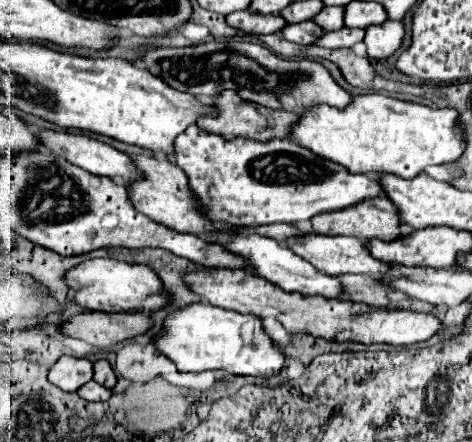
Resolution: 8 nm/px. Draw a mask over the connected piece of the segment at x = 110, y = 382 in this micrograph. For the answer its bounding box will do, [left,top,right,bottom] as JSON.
[94,360,116,388]

